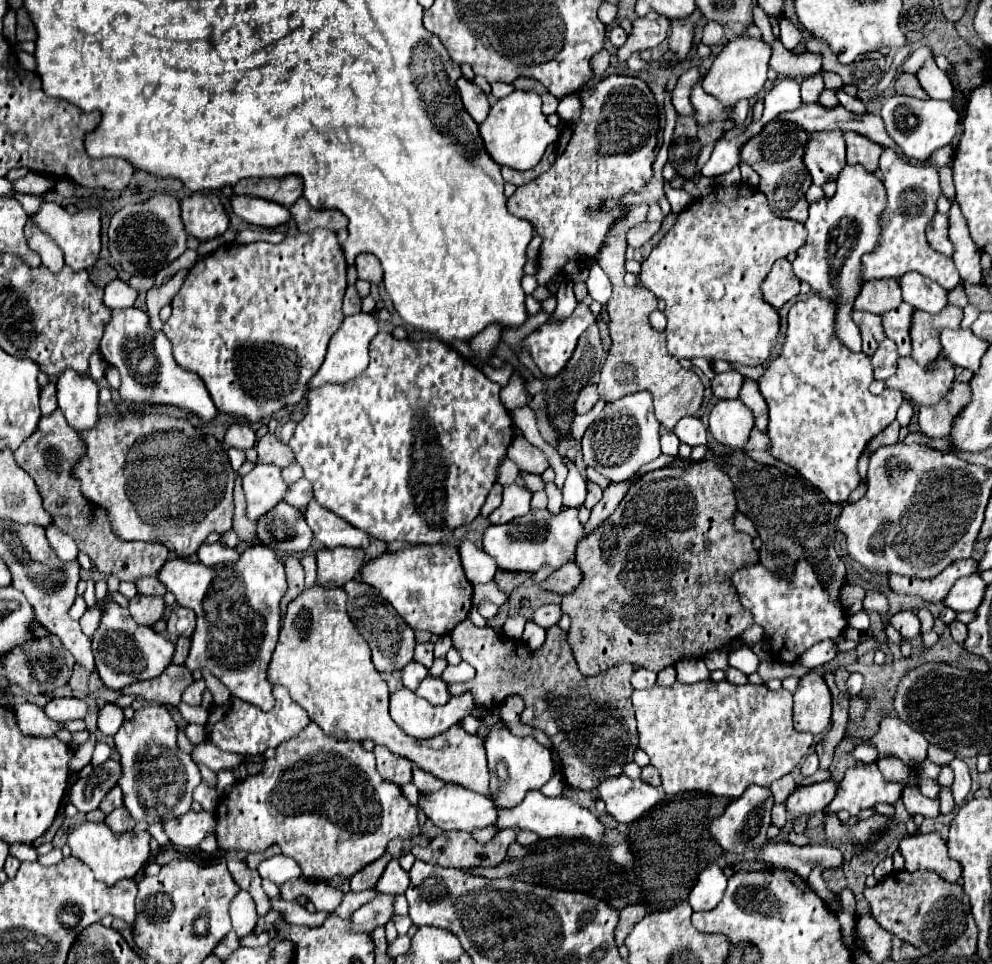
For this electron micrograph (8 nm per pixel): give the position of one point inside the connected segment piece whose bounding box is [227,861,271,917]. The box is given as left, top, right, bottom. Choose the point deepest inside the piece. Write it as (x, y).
(246, 878)

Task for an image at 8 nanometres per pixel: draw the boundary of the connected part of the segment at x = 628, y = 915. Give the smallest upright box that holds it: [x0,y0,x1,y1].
[615,905,645,947]

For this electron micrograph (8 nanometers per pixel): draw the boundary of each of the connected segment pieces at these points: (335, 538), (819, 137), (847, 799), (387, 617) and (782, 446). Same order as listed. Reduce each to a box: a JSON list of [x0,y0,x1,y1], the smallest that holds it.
[[305,499,369,549],[805,131,845,185],[827,761,905,815],[343,579,415,673],[759,295,904,503]]

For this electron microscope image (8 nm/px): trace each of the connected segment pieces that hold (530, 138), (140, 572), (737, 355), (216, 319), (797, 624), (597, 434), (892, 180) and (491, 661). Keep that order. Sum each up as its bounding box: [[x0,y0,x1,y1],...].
[[479,91,557,171],[15,409,169,581],[641,183,805,365],[163,229,347,423],[731,559,847,663],[581,391,661,481],[861,149,961,291],[449,619,637,791]]

